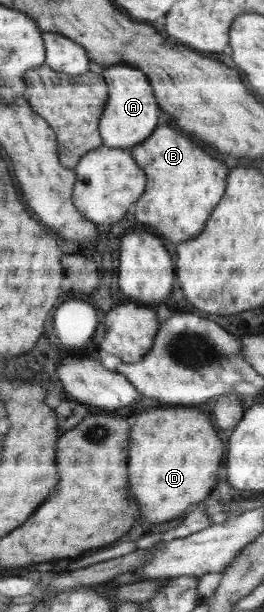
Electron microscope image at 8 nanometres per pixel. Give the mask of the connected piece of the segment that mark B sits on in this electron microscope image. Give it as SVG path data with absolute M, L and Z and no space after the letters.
M161 124L147 141L131 148L137 166L146 176L144 193L135 202L135 220L143 230L176 245L201 234L225 192L229 174L225 162L211 158L211 154L195 142L198 141Z

